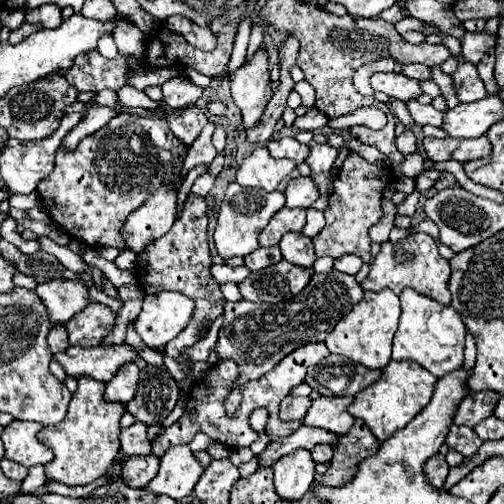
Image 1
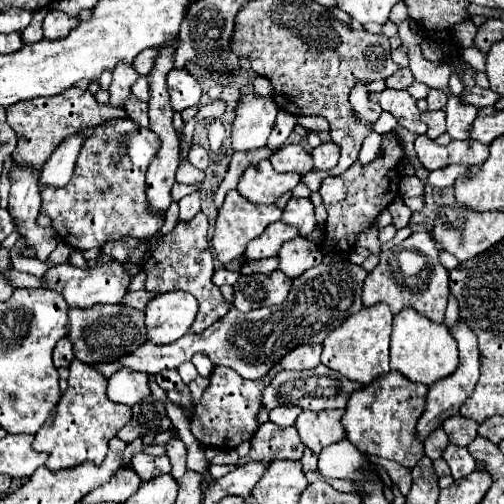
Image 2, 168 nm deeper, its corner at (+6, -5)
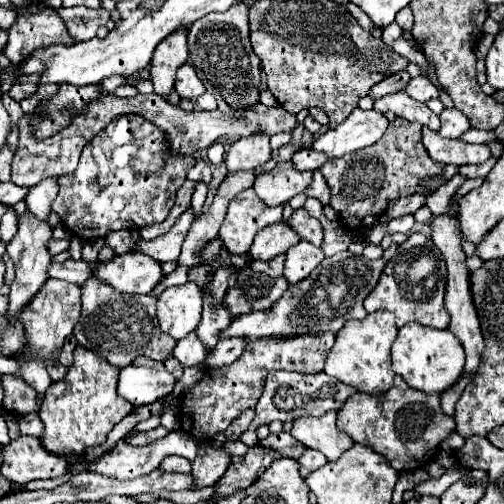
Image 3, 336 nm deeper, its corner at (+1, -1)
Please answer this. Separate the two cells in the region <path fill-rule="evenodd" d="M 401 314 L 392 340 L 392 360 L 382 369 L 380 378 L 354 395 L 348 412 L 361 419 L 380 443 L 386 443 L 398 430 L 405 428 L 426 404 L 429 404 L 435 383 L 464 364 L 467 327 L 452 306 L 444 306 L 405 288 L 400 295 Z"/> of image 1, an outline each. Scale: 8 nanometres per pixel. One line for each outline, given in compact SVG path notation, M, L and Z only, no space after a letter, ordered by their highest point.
M405 288L400 295L400 308L399 324L392 340L393 360L416 362L438 379L463 367L468 330L452 306L441 305L412 288Z
M392 359L382 369L379 379L354 395L348 412L356 419L361 419L378 442L386 443L387 439L391 439L398 430L405 428L425 408L425 405L429 404L437 380L438 378L432 376L425 368L419 367L416 362Z

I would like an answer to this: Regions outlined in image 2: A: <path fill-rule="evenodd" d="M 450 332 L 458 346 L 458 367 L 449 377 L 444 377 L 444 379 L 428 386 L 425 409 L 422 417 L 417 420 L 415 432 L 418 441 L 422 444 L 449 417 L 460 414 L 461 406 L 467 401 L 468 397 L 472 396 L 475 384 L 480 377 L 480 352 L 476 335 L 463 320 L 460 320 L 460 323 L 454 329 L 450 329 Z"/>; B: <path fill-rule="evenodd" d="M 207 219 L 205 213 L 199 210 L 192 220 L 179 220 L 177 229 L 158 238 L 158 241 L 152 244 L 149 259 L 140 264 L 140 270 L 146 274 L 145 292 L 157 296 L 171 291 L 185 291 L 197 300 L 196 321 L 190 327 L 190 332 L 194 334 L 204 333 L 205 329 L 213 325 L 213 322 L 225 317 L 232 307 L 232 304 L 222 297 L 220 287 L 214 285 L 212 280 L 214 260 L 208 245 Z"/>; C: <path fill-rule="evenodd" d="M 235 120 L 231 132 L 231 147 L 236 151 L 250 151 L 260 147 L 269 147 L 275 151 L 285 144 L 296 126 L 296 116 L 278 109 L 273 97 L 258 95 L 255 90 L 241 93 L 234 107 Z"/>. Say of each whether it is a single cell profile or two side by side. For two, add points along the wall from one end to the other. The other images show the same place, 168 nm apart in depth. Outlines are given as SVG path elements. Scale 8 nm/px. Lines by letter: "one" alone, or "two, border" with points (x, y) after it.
A: one
B: one
C: two, border (280, 110), (276, 114), (274, 126), (267, 139), (267, 145)

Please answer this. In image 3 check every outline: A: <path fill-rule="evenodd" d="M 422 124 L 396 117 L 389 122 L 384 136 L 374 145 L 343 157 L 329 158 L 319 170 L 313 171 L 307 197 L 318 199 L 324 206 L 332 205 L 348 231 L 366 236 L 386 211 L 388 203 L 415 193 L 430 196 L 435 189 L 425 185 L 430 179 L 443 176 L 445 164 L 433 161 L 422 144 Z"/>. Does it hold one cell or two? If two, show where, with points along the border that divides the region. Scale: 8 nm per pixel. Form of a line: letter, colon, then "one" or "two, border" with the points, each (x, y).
A: two, border (319, 169), (330, 192), (329, 203)

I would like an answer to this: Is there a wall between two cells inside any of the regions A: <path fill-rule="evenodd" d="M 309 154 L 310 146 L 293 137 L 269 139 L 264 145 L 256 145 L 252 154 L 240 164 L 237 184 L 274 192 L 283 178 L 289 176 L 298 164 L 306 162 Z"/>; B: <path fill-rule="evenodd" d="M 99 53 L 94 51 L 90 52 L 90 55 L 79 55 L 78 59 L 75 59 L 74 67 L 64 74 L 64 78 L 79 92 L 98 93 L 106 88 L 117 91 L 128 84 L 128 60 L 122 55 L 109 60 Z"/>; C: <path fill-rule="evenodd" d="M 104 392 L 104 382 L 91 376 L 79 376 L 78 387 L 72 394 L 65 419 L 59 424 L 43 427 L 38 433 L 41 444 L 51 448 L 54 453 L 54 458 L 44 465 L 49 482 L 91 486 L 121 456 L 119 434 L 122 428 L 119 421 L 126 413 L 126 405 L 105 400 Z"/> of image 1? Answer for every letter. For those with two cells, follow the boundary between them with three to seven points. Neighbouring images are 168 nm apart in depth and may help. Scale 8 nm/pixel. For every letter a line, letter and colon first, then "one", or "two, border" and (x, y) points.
A: two, border (265, 144), (267, 151), (273, 157), (292, 159), (297, 165)
B: one
C: one

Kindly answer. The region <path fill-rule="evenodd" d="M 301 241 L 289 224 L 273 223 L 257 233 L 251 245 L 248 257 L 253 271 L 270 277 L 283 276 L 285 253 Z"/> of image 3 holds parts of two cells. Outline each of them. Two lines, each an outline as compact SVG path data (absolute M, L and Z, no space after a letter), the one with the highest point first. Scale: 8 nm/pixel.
M273 223L257 233L251 245L248 257L250 260L270 261L277 255L283 255L301 241L289 224Z
M277 255L270 259L270 261L254 261L250 260L250 266L253 271L258 273L264 273L265 275L269 275L270 277L277 278L283 276L283 270L285 267L286 256Z

